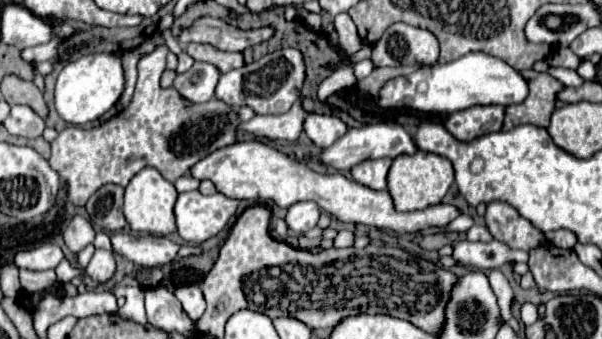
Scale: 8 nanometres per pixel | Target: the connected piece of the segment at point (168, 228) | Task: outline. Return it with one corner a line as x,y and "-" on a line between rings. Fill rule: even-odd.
143,168
139,174
131,178
131,182
125,188
125,220
129,222
133,232
149,232
157,236
169,236
175,232
175,216
173,216
173,204
177,200
177,190
159,170
155,168

